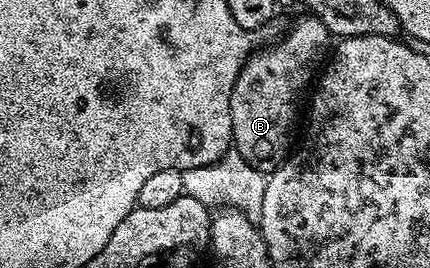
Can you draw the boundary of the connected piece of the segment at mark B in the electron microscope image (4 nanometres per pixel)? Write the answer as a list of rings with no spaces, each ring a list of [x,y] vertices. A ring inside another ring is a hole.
[[[303,17],[307,18],[297,19],[291,31],[272,50],[252,53],[239,69],[233,84],[229,138],[234,153],[253,168],[264,172],[276,170],[292,149],[291,129],[299,114],[299,101],[303,93],[304,98],[308,93],[316,73],[315,61],[323,45],[329,41],[327,29],[320,18]]]

